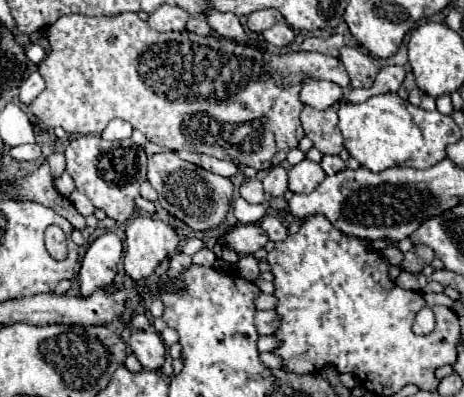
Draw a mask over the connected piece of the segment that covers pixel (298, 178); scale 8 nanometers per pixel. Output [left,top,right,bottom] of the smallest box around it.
[288,158,326,194]

